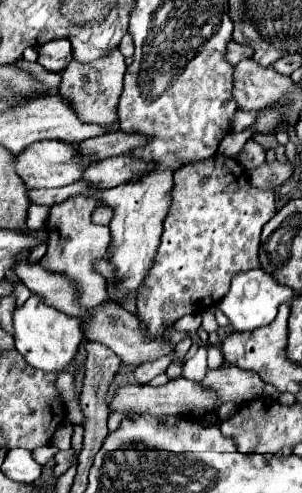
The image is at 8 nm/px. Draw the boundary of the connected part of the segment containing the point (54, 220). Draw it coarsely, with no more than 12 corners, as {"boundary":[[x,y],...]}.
{"boundary":[[95,195],[53,205],[45,269],[77,283],[89,309],[107,299],[95,259],[109,227],[91,221]]}

